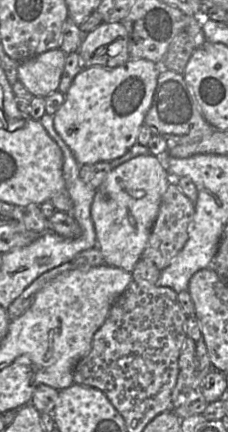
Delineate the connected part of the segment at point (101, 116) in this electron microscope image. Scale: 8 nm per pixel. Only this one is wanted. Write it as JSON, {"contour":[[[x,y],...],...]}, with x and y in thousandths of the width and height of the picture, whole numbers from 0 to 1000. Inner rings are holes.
{"contour":[[[570,134],[518,155],[373,155],[325,178],[276,241],[232,271],[241,301],[351,382],[487,375],[601,331],[702,164],[702,148]]]}

